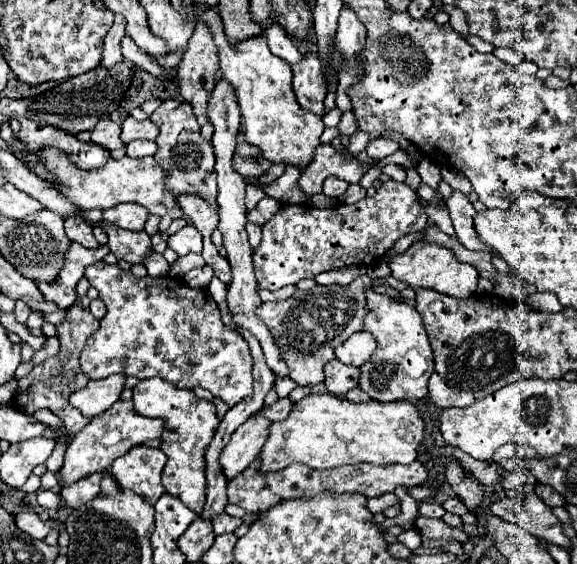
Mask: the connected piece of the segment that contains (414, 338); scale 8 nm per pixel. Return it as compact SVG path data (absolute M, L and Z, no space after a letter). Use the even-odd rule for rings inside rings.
M366 290L366 298L370 314L364 318L364 330L374 334L378 348L370 360L360 366L358 386L376 402L424 398L428 394L428 378L434 372L434 358L420 314L416 314L412 306L380 296L374 290Z

